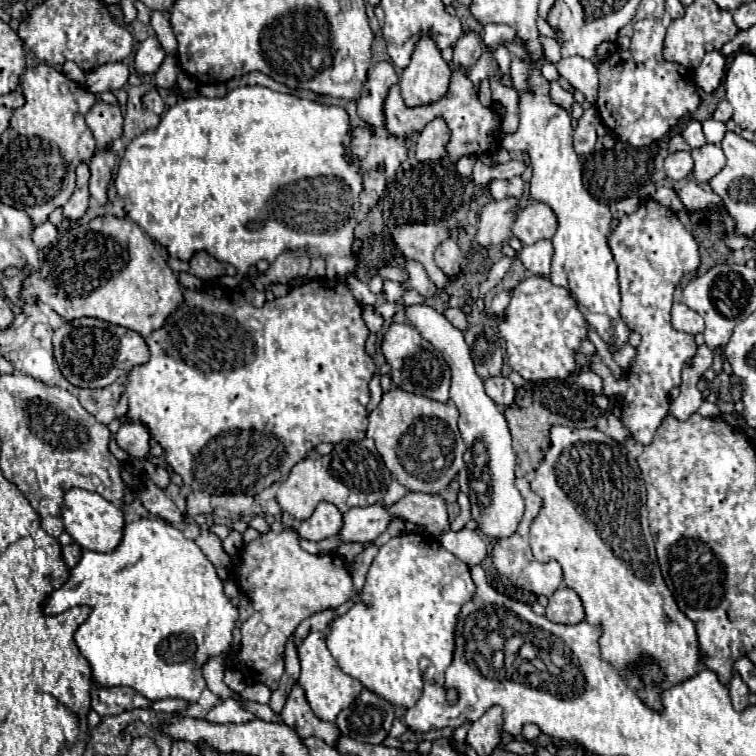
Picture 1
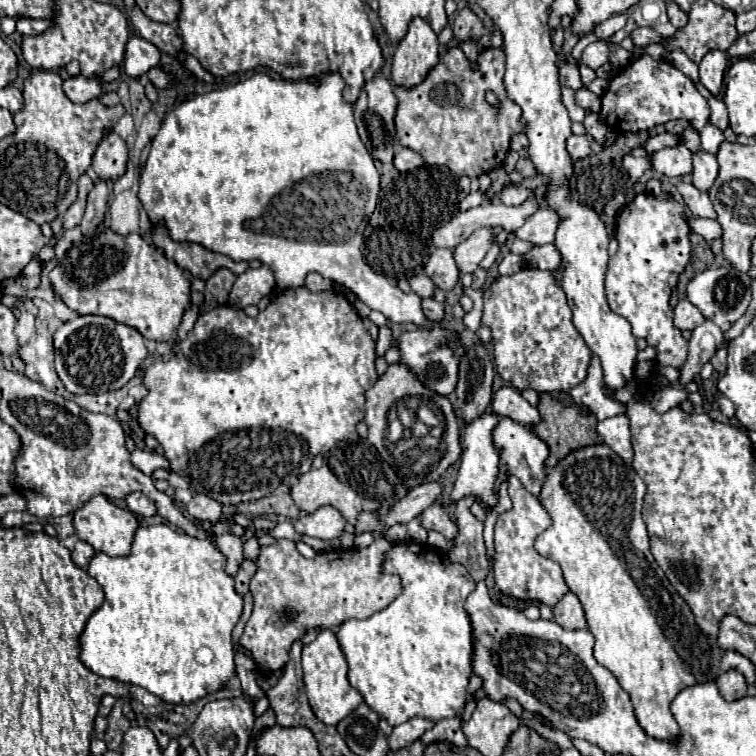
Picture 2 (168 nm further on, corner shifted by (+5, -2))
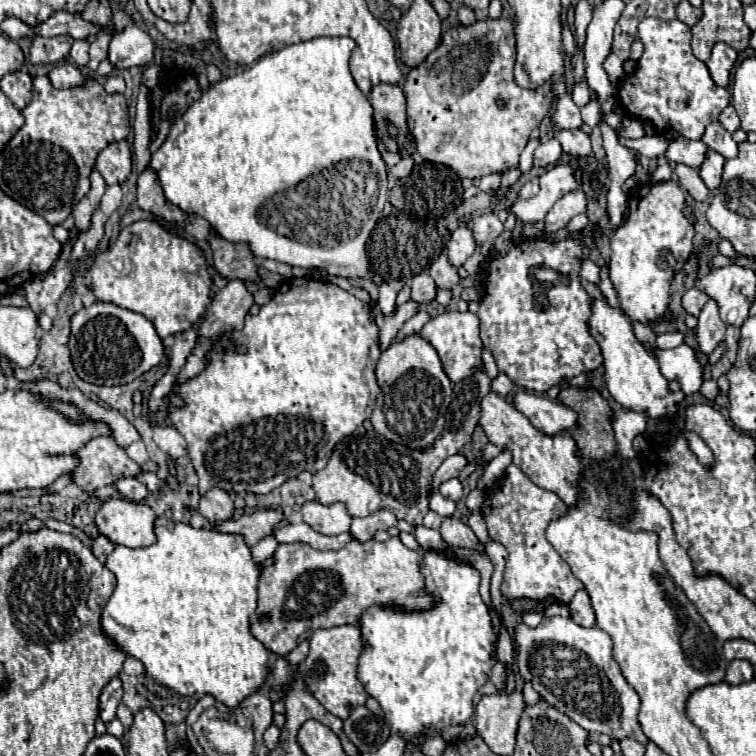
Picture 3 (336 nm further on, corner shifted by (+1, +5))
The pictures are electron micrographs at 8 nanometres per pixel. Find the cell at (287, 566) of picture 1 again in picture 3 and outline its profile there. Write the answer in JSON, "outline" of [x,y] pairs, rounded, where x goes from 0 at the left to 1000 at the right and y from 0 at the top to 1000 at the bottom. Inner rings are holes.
{"outline":[[[526,710],[508,718],[463,716],[450,729],[421,729],[407,718],[381,718],[365,726],[362,747],[347,755],[341,774],[341,808],[333,816],[333,837],[360,864],[381,866],[394,853],[394,845],[405,848],[413,840],[413,832],[471,827],[476,813],[495,800],[532,803],[534,808],[563,808],[563,803],[574,803],[574,787],[563,787],[563,774],[558,766],[558,734],[553,729],[534,724]],[[349,811],[354,813],[354,821],[344,824],[341,816]]]}

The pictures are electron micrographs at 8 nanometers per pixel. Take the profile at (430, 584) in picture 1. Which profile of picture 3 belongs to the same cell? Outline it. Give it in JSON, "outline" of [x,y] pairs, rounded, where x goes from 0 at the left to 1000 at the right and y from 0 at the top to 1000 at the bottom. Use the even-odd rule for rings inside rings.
{"outline":[[[561,729],[558,731],[558,758],[561,758],[561,766],[563,766],[563,779],[571,782],[571,784],[577,784],[582,790],[582,798],[577,798],[571,806],[566,806],[566,808],[532,808],[532,806],[516,806],[516,803],[489,803],[476,816],[476,835],[479,835],[479,843],[487,851],[487,856],[479,861],[479,869],[476,869],[476,877],[474,877],[474,898],[479,901],[479,906],[487,914],[487,919],[492,919],[503,930],[503,935],[508,940],[508,948],[516,956],[519,970],[521,972],[529,972],[537,983],[545,983],[558,970],[561,972],[574,972],[574,970],[582,970],[585,964],[590,964],[595,959],[614,959],[624,948],[624,943],[627,943],[627,919],[646,901],[648,888],[651,888],[651,880],[659,874],[651,866],[653,858],[656,858],[656,851],[659,851],[659,840],[656,840],[656,835],[651,829],[648,808],[646,808],[646,803],[640,800],[640,795],[638,795],[638,790],[632,784],[635,758],[624,747],[606,745],[598,737],[582,734],[579,729]]]}

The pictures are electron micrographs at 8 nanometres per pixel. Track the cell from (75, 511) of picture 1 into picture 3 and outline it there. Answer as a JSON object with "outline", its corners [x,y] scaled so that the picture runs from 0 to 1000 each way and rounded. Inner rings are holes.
{"outline":[[[146,660],[132,671],[127,681],[130,702],[148,718],[164,724],[201,721],[206,713],[204,692],[206,679],[198,668],[169,660]]]}

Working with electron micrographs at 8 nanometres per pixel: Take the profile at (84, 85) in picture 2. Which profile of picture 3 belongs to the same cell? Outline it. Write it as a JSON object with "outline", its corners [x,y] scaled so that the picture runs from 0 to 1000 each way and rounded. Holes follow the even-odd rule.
{"outline":[[[77,83],[66,97],[63,97],[63,104],[66,110],[74,115],[74,118],[90,118],[90,115],[101,115],[101,112],[108,112],[111,110],[111,99],[108,94],[95,86],[95,83]]]}

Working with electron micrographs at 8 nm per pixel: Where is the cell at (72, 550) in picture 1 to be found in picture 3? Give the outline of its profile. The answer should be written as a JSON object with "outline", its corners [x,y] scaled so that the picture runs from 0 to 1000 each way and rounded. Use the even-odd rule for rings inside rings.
{"outline":[[[130,708],[127,713],[124,713],[124,721],[122,721],[122,731],[132,739],[132,742],[138,742],[143,734],[146,734],[146,729],[151,729],[151,718],[143,713],[143,710],[138,710],[138,708]]]}

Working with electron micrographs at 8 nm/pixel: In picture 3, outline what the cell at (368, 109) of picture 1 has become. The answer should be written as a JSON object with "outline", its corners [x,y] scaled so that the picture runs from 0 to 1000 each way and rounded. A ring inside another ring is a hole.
{"outline":[[[503,110],[489,120],[489,136],[495,142],[497,181],[508,194],[505,210],[513,221],[521,221],[529,210],[548,205],[548,181],[537,165],[537,131],[526,112]]]}

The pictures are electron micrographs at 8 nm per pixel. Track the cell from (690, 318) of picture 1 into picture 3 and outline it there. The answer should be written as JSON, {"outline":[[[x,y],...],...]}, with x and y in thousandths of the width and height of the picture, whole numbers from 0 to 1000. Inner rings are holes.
{"outline":[[[915,380],[915,382],[910,382],[910,385],[905,388],[905,393],[902,393],[902,406],[905,406],[907,414],[923,419],[926,411],[929,411],[929,406],[934,403],[934,398],[937,398],[937,390],[934,390],[931,385],[926,385],[923,380]]]}

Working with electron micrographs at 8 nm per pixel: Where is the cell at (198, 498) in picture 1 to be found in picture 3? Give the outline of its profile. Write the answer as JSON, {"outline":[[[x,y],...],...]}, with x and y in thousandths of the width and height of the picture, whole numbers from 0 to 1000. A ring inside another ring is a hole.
{"outline":[[[283,644],[272,655],[267,655],[262,676],[267,679],[267,684],[272,684],[272,689],[278,694],[288,694],[288,692],[294,692],[299,687],[307,687],[312,673],[310,673],[307,657],[299,649]]]}

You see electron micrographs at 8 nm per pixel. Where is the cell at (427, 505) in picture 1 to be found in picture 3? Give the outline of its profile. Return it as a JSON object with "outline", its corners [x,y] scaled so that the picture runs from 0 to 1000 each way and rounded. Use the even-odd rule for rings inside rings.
{"outline":[[[590,684],[585,689],[582,705],[585,705],[585,713],[595,724],[608,724],[608,726],[622,726],[622,729],[630,726],[632,731],[640,731],[640,721],[632,716],[632,710],[627,708],[627,702],[614,689],[608,689],[608,687]]]}

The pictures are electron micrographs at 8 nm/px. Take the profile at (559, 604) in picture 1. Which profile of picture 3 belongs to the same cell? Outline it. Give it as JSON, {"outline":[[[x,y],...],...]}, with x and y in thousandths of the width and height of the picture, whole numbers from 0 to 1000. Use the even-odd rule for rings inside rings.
{"outline":[[[767,779],[759,792],[754,795],[754,813],[757,819],[770,827],[770,829],[786,829],[788,824],[788,816],[786,816],[786,806],[783,806],[783,798],[780,798],[780,790],[772,779]]]}

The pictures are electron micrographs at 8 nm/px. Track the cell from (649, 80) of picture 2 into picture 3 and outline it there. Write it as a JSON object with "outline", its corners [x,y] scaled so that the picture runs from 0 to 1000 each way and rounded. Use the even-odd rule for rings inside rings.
{"outline":[[[852,24],[844,36],[844,52],[852,60],[852,70],[844,78],[841,94],[831,99],[817,115],[817,126],[828,147],[839,155],[857,157],[873,176],[884,176],[884,184],[929,184],[931,171],[950,160],[958,142],[966,139],[968,126],[963,118],[942,112],[942,102],[931,81],[915,73],[913,36],[902,28],[873,28]]]}

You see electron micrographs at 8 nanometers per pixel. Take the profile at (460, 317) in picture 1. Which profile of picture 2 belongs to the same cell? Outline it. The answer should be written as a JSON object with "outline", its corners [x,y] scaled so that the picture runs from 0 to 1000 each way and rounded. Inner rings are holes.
{"outline":[[[558,394],[558,407],[561,407],[561,415],[574,426],[582,426],[587,421],[587,402],[577,399],[574,394]]]}

